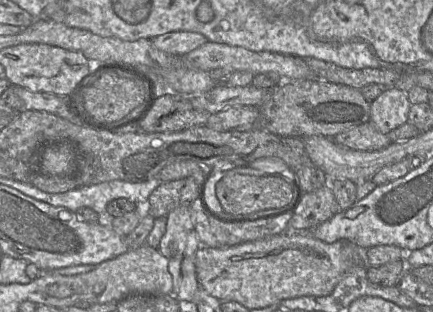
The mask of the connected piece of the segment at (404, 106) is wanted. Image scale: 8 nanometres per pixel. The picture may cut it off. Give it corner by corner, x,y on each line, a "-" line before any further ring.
394,86
384,88
382,93
371,102
369,121
381,133
389,134
408,122
411,105
405,91

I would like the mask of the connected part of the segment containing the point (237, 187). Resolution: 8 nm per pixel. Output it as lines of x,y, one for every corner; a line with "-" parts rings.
227,171
216,181
216,196
223,210
232,215
279,210
281,214
294,209
300,199
300,189
289,178
280,175
252,176

